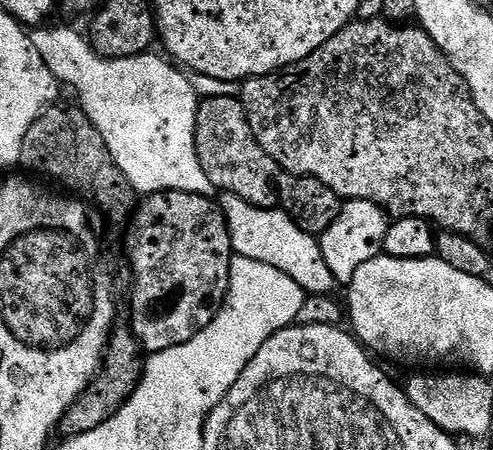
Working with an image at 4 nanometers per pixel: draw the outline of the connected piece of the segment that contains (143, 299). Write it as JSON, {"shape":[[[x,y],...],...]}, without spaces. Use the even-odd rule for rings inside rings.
{"shape":[[[155,191],[153,195],[143,196],[139,200],[138,206],[132,212],[126,230],[128,230],[128,263],[132,266],[132,279],[136,282],[132,287],[132,311],[136,314],[136,319],[140,323],[146,322],[148,314],[152,311],[151,350],[153,352],[165,351],[174,345],[182,345],[186,341],[190,341],[195,335],[202,333],[206,329],[206,325],[210,325],[214,321],[214,317],[224,304],[225,297],[228,296],[228,278],[230,277],[230,265],[234,261],[234,252],[227,219],[220,209],[219,202],[213,201],[206,195],[195,195],[185,191]]]}

